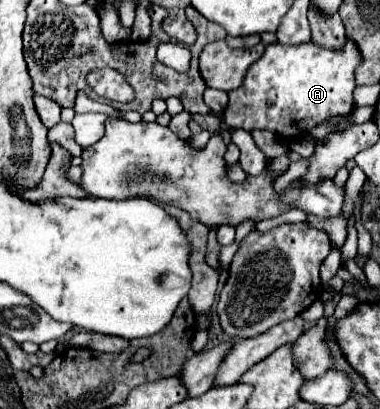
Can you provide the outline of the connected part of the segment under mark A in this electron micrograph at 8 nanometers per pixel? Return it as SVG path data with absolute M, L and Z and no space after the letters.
M348 39L342 51L322 49L314 43L306 45L266 45L264 55L248 69L244 85L228 93L230 101L224 109L224 123L246 131L266 129L290 141L306 135L324 119L348 113L354 107L350 99L356 83L354 69L360 65L360 51Z

